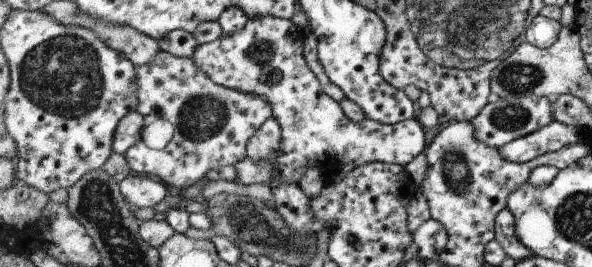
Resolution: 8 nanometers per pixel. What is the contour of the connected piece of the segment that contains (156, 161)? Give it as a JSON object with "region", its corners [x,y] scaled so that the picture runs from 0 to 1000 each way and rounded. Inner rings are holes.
{"region":[[[270,191],[264,217],[257,221],[253,236],[230,247],[231,303],[235,307],[235,401],[231,416],[245,434],[247,464],[242,479],[240,521],[235,524],[230,547],[223,551],[220,566],[209,581],[216,596],[216,614],[221,637],[231,644],[233,655],[248,655],[258,663],[277,689],[282,689],[291,715],[302,715],[314,700],[323,700],[326,689],[334,685],[340,670],[350,659],[355,640],[375,629],[378,618],[397,618],[407,599],[417,592],[417,547],[424,517],[438,491],[438,479],[463,434],[463,404],[458,382],[439,356],[429,348],[414,348],[378,318],[365,315],[321,213],[302,213],[285,199],[284,191]]]}

